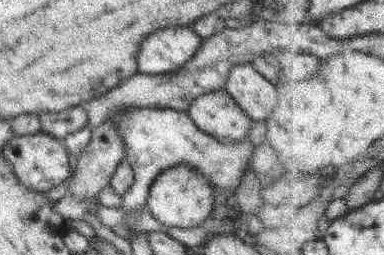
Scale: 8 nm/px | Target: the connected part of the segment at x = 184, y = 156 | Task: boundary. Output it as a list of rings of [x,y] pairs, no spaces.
[[[132,107],[110,113],[108,119],[102,122],[112,122],[122,140],[124,140],[125,159],[132,168],[133,180],[128,190],[122,194],[120,209],[124,213],[140,211],[146,206],[146,199],[150,185],[160,173],[174,167],[174,165],[188,165],[200,171],[214,191],[229,191],[230,194],[240,185],[242,169],[246,169],[255,147],[255,137],[239,142],[216,140],[216,138],[201,132],[189,118],[185,111],[172,108]]]

